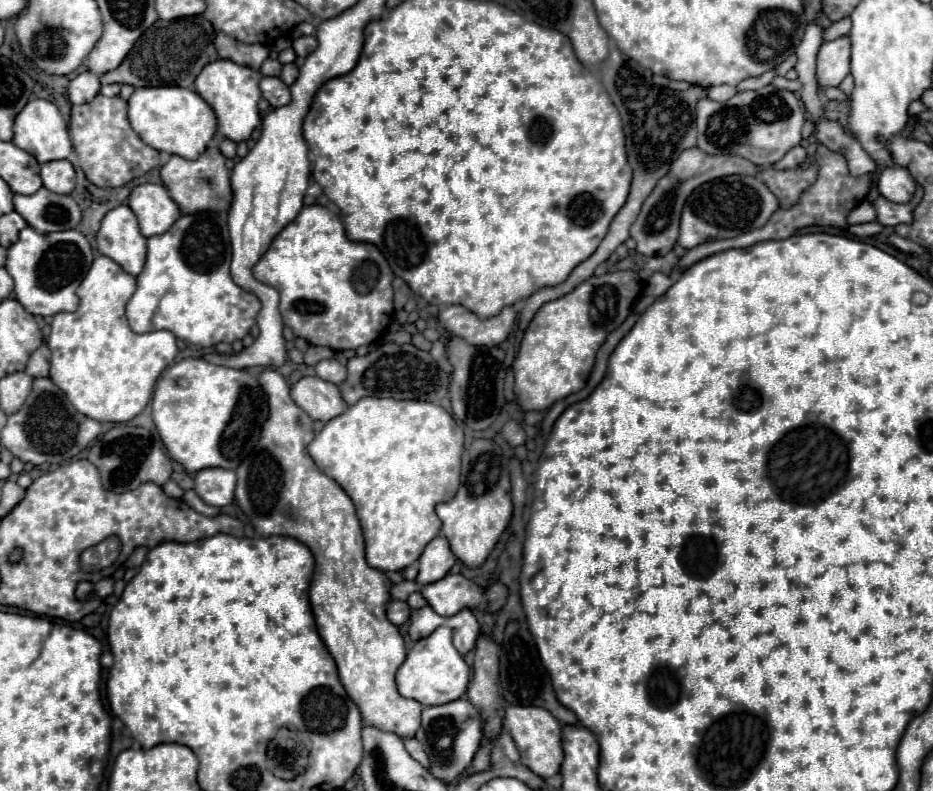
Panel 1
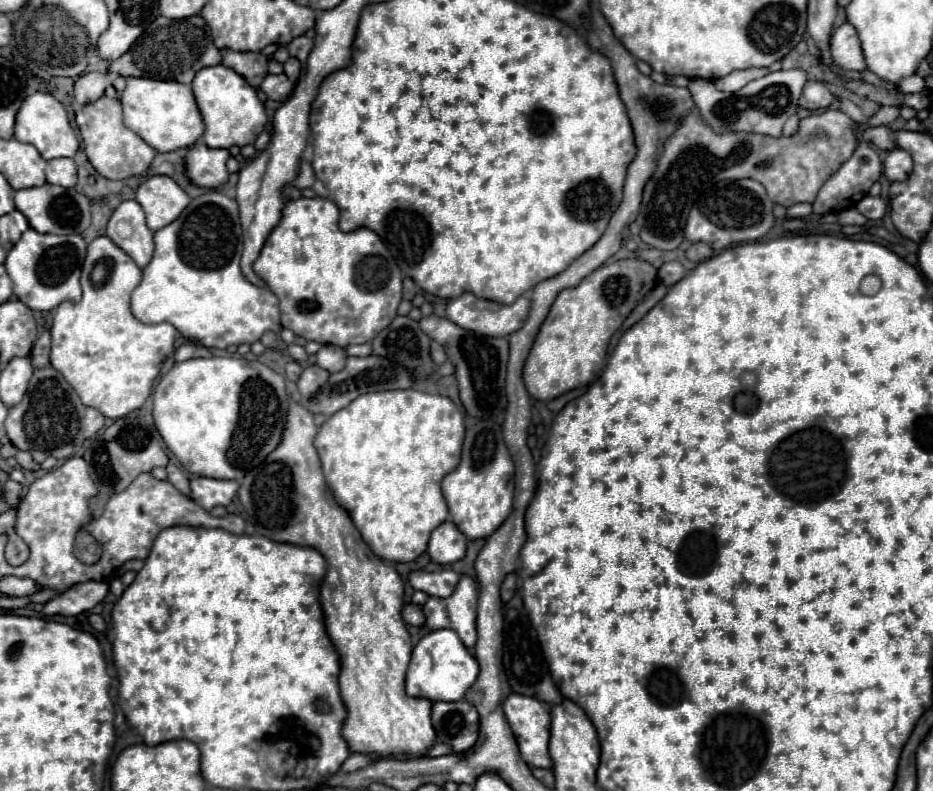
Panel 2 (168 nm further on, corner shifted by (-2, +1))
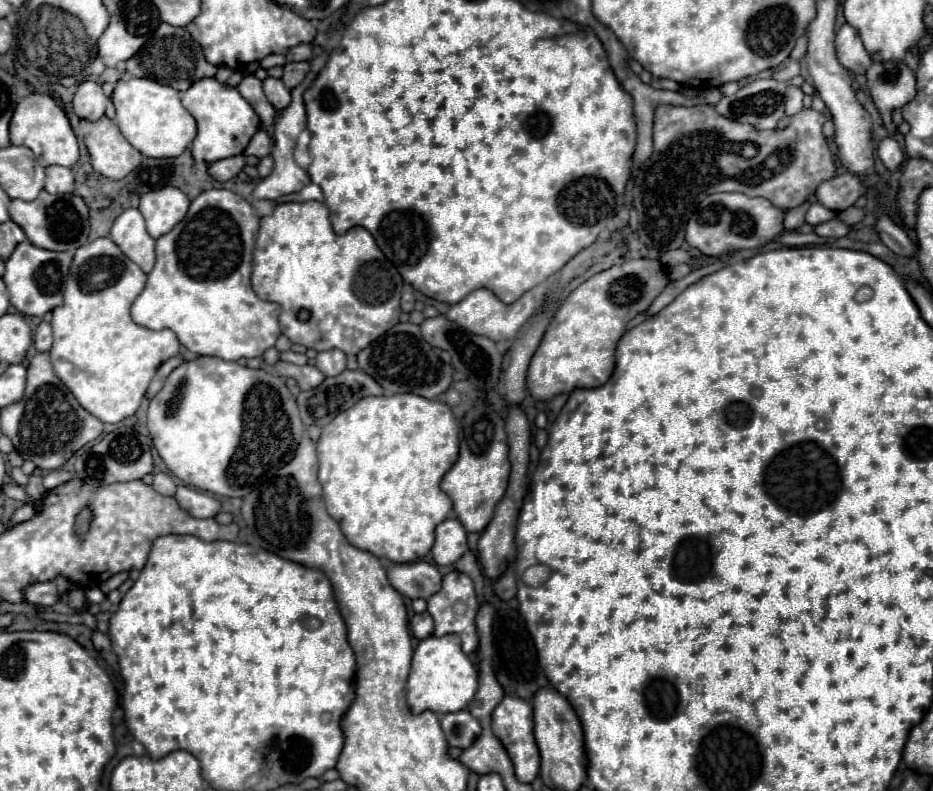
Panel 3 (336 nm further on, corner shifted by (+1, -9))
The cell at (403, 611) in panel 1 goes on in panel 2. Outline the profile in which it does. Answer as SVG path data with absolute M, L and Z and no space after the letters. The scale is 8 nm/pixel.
M414 603L404 605L404 609L402 609L402 617L404 617L406 623L416 625L416 627L422 627L424 621L426 621L426 617L424 617L424 613L422 613L422 607L420 607L420 605L414 605Z

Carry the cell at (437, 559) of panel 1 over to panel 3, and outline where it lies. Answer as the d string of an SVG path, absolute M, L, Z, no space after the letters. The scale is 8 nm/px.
M445 519L435 531L431 555L437 565L453 565L467 551L467 533L457 519Z

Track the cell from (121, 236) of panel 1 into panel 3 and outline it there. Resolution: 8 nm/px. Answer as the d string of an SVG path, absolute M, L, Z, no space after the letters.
M139 209L123 211L115 219L109 237L111 241L115 241L115 245L119 245L119 249L123 249L123 253L127 253L131 261L135 261L143 269L143 273L149 273L153 269L155 239L149 237Z

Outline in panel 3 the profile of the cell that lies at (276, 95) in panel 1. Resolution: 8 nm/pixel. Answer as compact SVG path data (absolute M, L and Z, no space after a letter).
M267 77L267 79L263 81L263 91L265 91L267 101L269 101L277 111L283 111L283 109L291 103L291 91L283 85L281 79L271 79L271 77Z

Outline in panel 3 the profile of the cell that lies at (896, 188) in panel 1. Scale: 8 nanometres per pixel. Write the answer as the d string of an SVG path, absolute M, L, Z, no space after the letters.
M885 137L883 141L879 141L879 151L877 151L879 159L883 161L883 165L889 169L889 171L897 171L905 159L899 143L893 139L893 137Z

